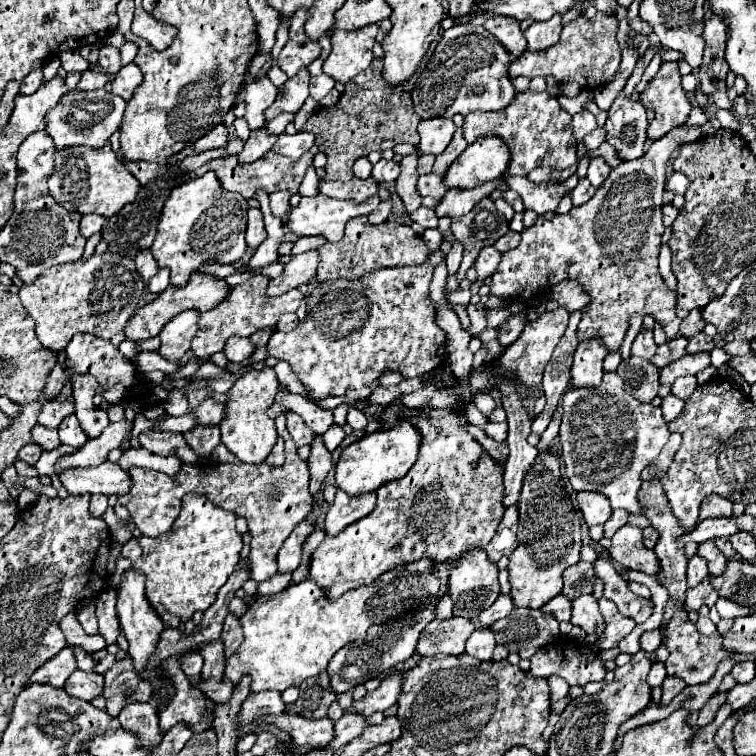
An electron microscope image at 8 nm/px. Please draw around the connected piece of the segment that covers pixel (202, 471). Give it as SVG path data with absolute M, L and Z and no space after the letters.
M282 410L282 414L276 418L278 434L282 434L286 442L286 462L282 466L268 466L268 464L244 464L244 462L212 463L212 464L184 464L184 468L176 476L166 476L156 470L140 470L132 468L132 492L126 496L118 496L118 502L128 508L132 522L144 536L160 536L168 532L178 518L180 512L180 500L184 494L204 494L214 506L234 512L236 516L242 516L248 520L248 528L252 534L252 540L256 544L250 544L250 568L252 578L258 582L268 580L276 574L276 554L288 534L300 524L306 514L312 510L312 494L308 492L308 464L300 460L296 452L296 444L292 442L288 430L286 430L286 414L288 410Z

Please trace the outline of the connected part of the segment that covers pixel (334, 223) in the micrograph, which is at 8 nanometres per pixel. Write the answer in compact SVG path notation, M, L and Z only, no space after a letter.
M376 194L362 204L328 198L328 196L304 196L288 216L288 226L298 236L322 234L328 242L338 242L344 236L344 226L350 218L366 216L380 203Z

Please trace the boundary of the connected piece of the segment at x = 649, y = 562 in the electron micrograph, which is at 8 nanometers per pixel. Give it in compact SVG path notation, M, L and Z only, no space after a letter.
M624 526L612 536L610 556L616 564L628 570L638 570L650 576L656 576L660 570L660 560L654 550L648 550L642 544L642 530L634 526Z

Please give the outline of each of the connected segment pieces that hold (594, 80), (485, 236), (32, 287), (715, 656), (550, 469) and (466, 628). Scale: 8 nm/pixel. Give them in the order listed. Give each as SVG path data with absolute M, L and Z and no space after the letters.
M596 12L592 20L586 20L580 16L562 28L562 34L556 46L548 48L546 52L524 52L520 58L516 58L508 70L510 78L554 76L558 84L576 82L580 84L580 88L592 88L592 90L602 88L616 78L620 68L622 50L616 40L616 32L618 32L618 18L614 14Z
M492 198L480 200L466 216L454 218L450 226L454 238L464 246L464 260L454 274L460 280L464 280L466 270L474 264L480 248L492 246L500 236L504 236L510 226L502 214L498 214Z
M106 252L86 262L76 260L74 264L60 264L44 270L36 282L22 282L18 296L36 322L40 344L48 350L62 352L76 332L88 332L106 340L122 332L132 312L136 312L142 292L144 284L134 262L126 256L112 256Z
M680 610L680 612L676 612L674 616L672 616L672 620L668 622L668 642L666 642L666 646L668 646L668 650L670 650L670 656L668 656L668 660L666 660L666 664L668 664L668 674L670 676L678 676L678 678L682 678L686 684L706 684L712 676L714 676L714 672L716 672L716 666L722 662L722 660L726 660L726 658L732 658L732 656L736 656L736 652L734 650L726 650L724 646L722 646L722 634L712 634L712 636L702 636L698 630L696 630L696 626L688 620L688 614L684 612L684 610Z
M546 452L538 456L524 478L522 496L518 500L520 526L518 548L510 556L510 596L514 606L542 608L552 596L562 590L562 570L580 560L580 526L582 516L574 508L570 494L562 482L560 464L554 454Z
M452 616L448 620L432 620L430 626L420 634L416 652L420 656L458 656L464 654L468 636L476 630L472 620Z

